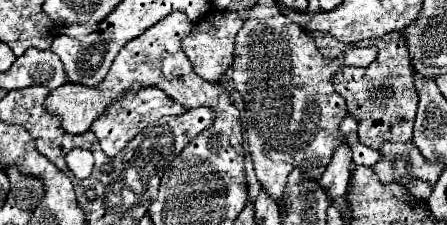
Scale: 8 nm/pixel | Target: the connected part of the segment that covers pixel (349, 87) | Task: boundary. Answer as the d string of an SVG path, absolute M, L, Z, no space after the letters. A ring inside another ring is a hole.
M398 31L386 33L384 37L376 37L376 39L364 39L358 43L360 47L376 47L378 49L378 57L376 61L372 61L366 68L361 67L343 67L332 79L332 84L336 93L340 93L346 100L348 111L356 117L358 121L358 137L364 145L372 147L372 149L380 149L382 141L410 141L412 139L412 127L414 127L414 117L416 117L416 105L418 105L418 93L414 89L412 83L412 63L408 57L408 47L402 41ZM386 85L392 85L392 89L386 89Z

